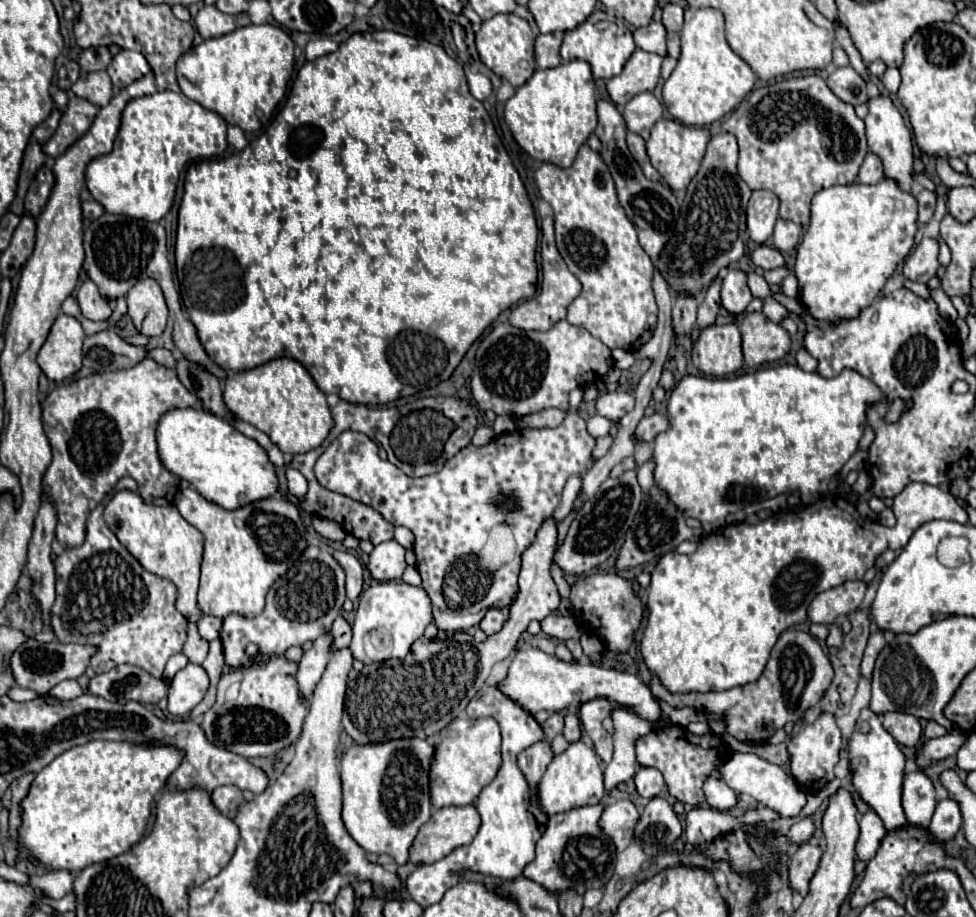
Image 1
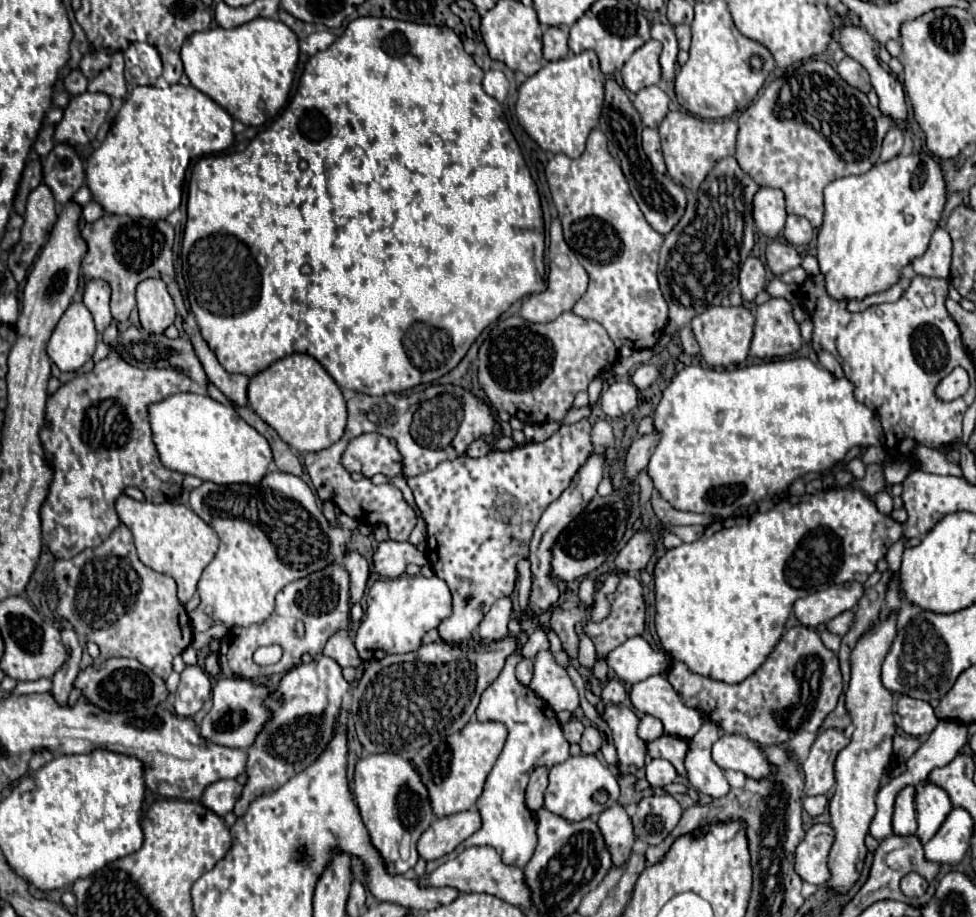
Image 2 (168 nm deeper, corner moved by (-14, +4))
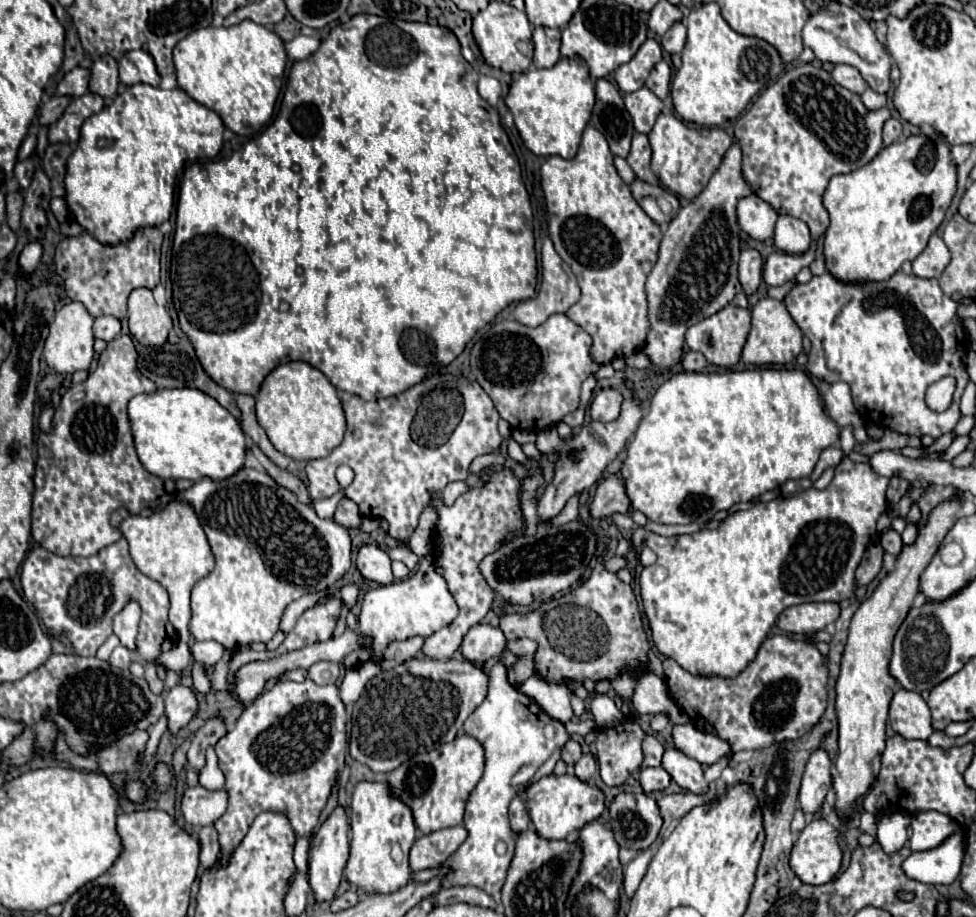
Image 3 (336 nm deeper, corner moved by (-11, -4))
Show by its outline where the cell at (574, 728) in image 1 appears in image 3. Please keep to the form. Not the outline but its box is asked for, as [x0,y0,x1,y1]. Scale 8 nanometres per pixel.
[574,753,596,781]

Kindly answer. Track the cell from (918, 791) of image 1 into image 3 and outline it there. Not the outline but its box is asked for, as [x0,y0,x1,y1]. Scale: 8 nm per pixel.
[912,811,958,851]

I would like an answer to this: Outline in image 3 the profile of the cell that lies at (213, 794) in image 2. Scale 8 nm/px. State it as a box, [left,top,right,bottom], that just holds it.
[182,787,228,827]

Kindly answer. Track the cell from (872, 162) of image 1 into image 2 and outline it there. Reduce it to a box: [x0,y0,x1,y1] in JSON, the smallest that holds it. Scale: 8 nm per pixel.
[879,129,903,161]

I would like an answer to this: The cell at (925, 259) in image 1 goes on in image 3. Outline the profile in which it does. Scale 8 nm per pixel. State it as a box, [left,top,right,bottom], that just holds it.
[912,235,951,277]

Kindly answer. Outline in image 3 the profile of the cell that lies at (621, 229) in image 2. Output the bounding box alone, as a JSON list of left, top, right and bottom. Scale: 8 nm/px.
[540,127,662,363]

